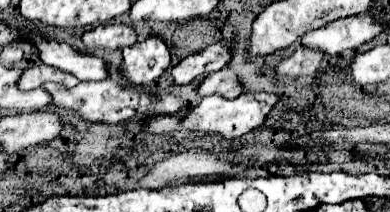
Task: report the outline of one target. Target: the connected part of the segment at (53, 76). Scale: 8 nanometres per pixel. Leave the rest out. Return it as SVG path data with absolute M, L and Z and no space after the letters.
M35 64L23 72L23 76L19 80L19 88L21 90L35 90L45 82L63 82L67 88L79 84L79 80L69 72L63 72L63 70L47 66L47 64Z

